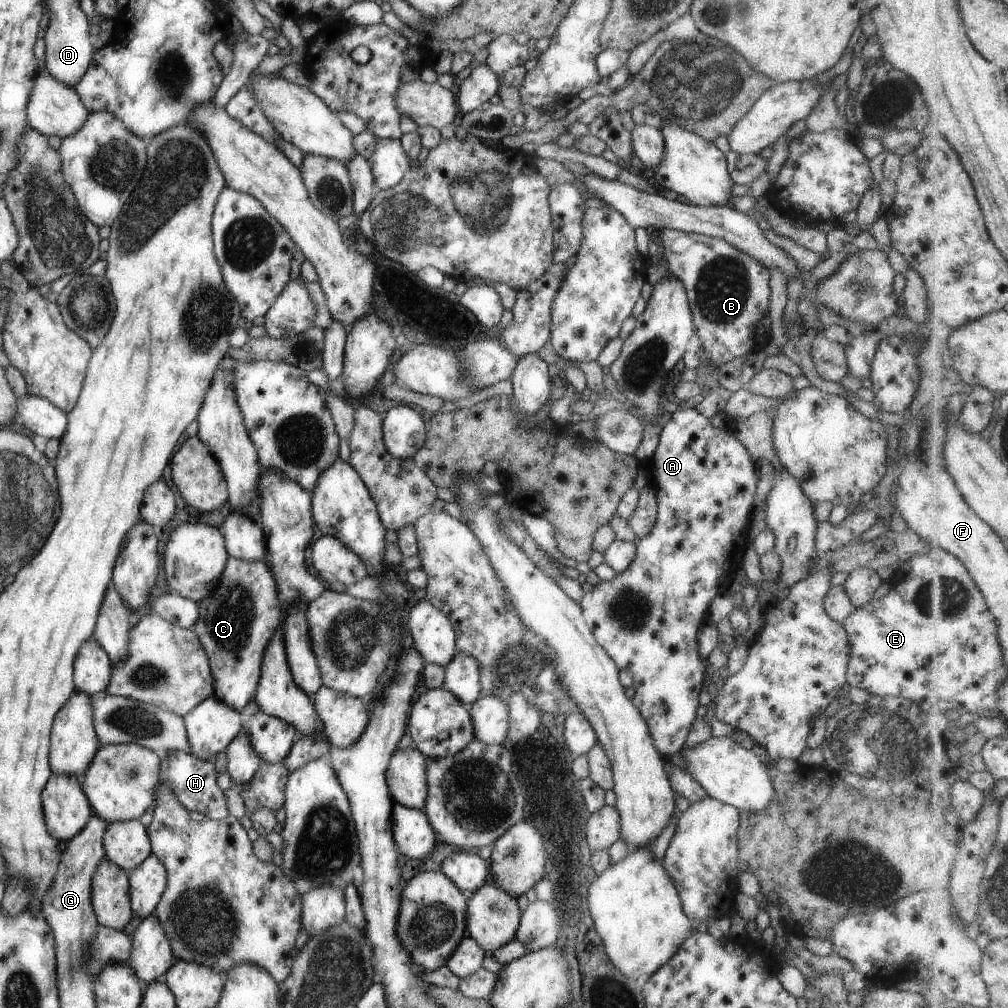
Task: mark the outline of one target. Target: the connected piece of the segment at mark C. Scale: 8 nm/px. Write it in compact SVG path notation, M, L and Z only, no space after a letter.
M228 558L226 568L210 596L206 596L198 603L200 616L192 630L200 639L208 655L212 678L214 678L214 695L218 700L228 704L230 708L241 711L254 698L262 672L264 652L274 636L274 630L283 621L282 602L278 600L278 584L274 580L268 564L264 560L240 560Z

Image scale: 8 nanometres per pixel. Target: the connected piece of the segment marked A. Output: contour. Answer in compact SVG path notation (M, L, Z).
M688 408L686 410L677 410L672 413L672 418L666 422L666 426L662 428L660 440L657 444L656 450L652 459L647 464L649 466L649 479L654 488L657 507L658 518L654 522L648 536L637 538L636 556L630 563L630 566L624 572L616 573L616 576L610 581L600 580L600 584L593 586L590 592L584 593L580 608L582 608L582 616L589 624L590 630L595 633L596 642L606 652L608 656L616 663L619 669L624 668L628 672L632 672L633 687L635 690L634 696L631 698L634 706L640 711L643 719L648 725L648 730L654 739L657 751L665 758L670 758L676 753L680 753L686 743L688 734L693 726L694 718L696 718L696 708L698 708L698 696L704 688L704 678L706 678L706 670L708 660L704 660L698 653L698 638L697 634L701 628L709 621L709 607L712 600L721 593L729 591L731 583L735 579L735 573L742 562L742 557L746 546L750 543L748 539L749 524L754 514L754 494L757 490L759 479L755 474L756 468L752 464L752 458L749 456L745 443L736 438L732 434L732 430L727 428L715 428L710 422L710 418L701 414L695 408Z

